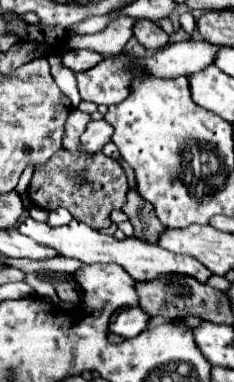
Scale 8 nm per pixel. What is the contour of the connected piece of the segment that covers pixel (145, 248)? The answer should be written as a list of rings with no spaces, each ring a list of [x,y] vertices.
[[[26,218],[18,226],[18,232],[34,238],[38,244],[56,248],[62,256],[76,258],[76,260],[80,260],[84,264],[94,264],[94,262],[114,262],[114,264],[120,264],[136,282],[150,282],[150,280],[160,278],[160,276],[178,274],[178,276],[190,276],[190,278],[198,280],[200,284],[206,284],[208,278],[212,276],[212,272],[204,264],[194,260],[192,256],[168,252],[168,250],[160,248],[158,244],[148,244],[144,238],[138,238],[134,234],[118,240],[116,236],[102,234],[102,232],[90,228],[88,224],[80,222],[80,220],[72,220],[70,224],[60,226],[60,228],[48,228],[46,222],[36,222],[34,218]]]

